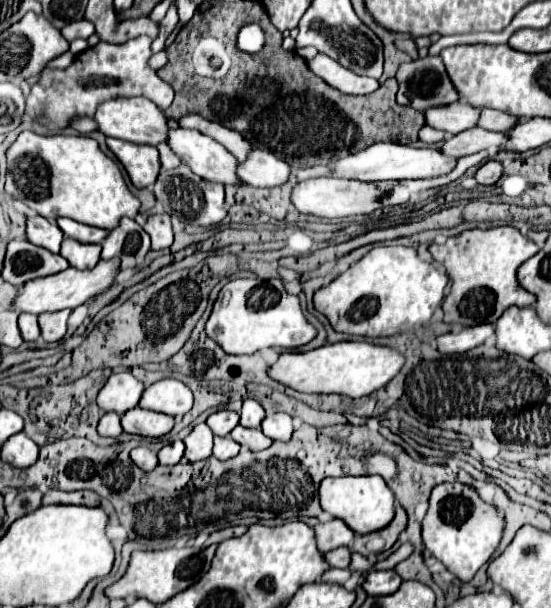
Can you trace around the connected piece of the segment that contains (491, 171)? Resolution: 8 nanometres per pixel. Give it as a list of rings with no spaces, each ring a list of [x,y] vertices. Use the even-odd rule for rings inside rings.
[[[489,160],[489,162],[485,162],[485,164],[477,170],[475,180],[477,180],[477,184],[481,184],[481,186],[491,186],[491,184],[495,184],[495,182],[499,180],[501,172],[503,172],[501,162]]]

